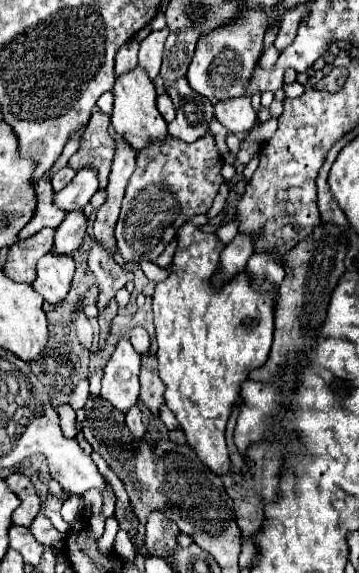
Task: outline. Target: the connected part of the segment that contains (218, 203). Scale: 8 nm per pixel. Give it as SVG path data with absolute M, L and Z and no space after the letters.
M227 182L223 183L219 189L217 196L213 201L211 208L206 214L209 218L214 218L223 210L229 191L230 191L230 188Z

